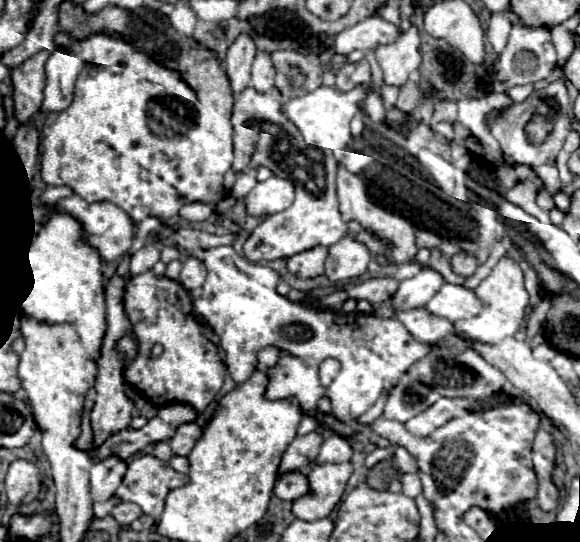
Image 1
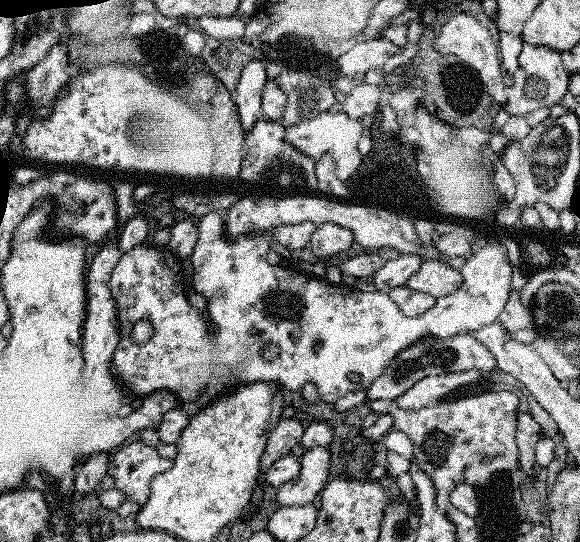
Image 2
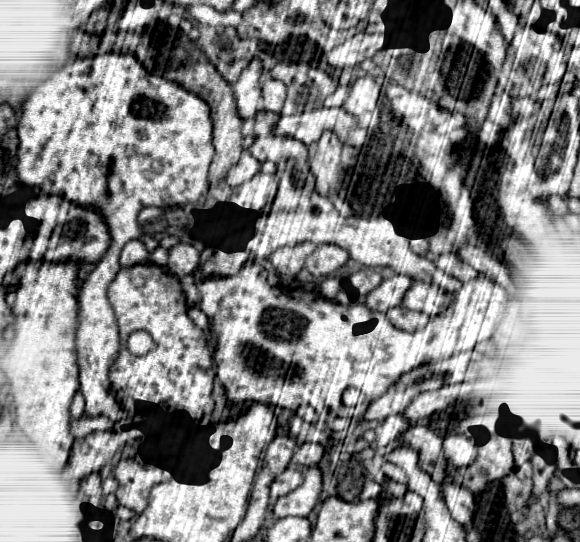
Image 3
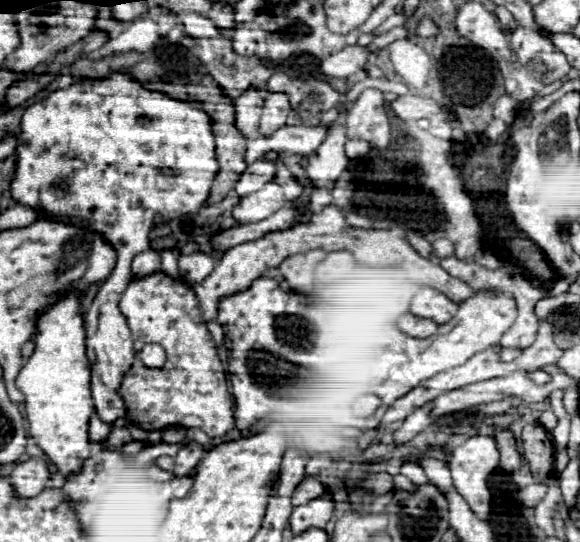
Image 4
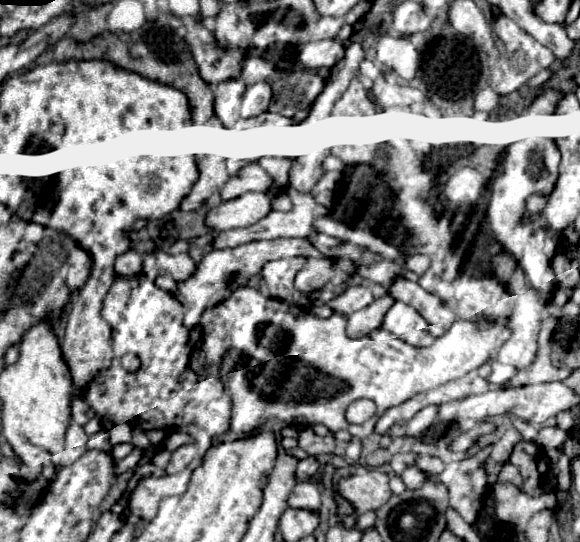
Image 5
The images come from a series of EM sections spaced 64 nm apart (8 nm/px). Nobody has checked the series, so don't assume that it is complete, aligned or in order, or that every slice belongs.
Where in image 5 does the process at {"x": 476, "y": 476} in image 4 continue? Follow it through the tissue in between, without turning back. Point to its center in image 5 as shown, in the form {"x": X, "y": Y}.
{"x": 465, "y": 481}

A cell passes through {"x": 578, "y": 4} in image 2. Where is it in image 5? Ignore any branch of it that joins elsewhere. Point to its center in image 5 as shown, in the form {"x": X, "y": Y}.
{"x": 552, "y": 5}

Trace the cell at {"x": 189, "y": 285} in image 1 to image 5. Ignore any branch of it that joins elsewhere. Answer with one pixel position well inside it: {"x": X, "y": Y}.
{"x": 179, "y": 267}

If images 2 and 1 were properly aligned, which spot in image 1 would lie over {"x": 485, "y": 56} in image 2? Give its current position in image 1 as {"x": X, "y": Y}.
{"x": 473, "y": 33}

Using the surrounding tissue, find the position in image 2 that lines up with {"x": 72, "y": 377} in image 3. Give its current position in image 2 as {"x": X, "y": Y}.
{"x": 73, "y": 371}

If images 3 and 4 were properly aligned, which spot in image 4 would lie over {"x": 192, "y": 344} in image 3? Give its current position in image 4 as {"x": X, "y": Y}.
{"x": 205, "y": 355}

